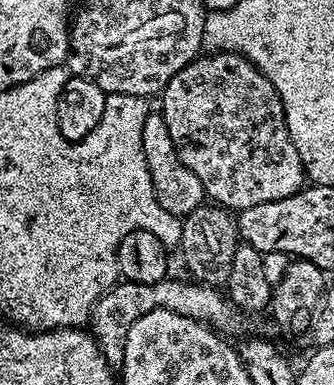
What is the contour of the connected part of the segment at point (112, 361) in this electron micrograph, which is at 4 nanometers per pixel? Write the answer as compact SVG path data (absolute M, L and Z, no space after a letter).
M166 279L154 285L122 280L97 300L92 313L89 314L87 329L101 349L102 355L105 356L106 365L119 367L123 363L123 347L127 347L127 331L131 331L135 319L147 315L147 311L156 309L175 311L175 315L200 321L214 331L225 331L221 329L231 328L233 320L239 317L233 302L220 288L213 288L192 279L173 280Z

